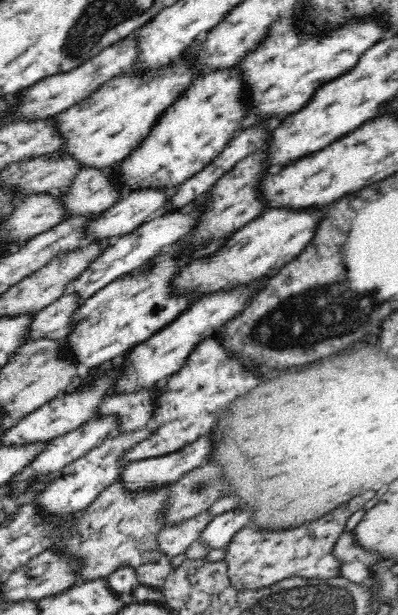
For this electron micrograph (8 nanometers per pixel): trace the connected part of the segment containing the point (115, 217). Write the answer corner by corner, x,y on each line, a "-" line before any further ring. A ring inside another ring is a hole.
150,187
130,191
87,225
87,235
92,235
87,243
106,242
111,238
115,240
134,231
167,208
175,190
170,187

